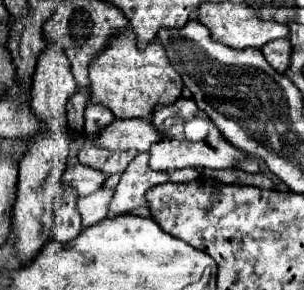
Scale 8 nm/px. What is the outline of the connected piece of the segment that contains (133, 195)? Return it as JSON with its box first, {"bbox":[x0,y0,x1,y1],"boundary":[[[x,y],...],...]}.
{"bbox":[109,153,169,217],"boundary":[[[139,153],[131,165],[123,171],[119,185],[113,189],[113,197],[109,201],[109,215],[119,217],[137,211],[139,207],[147,207],[145,193],[159,183],[169,181],[167,171],[151,171],[149,153]]]}

